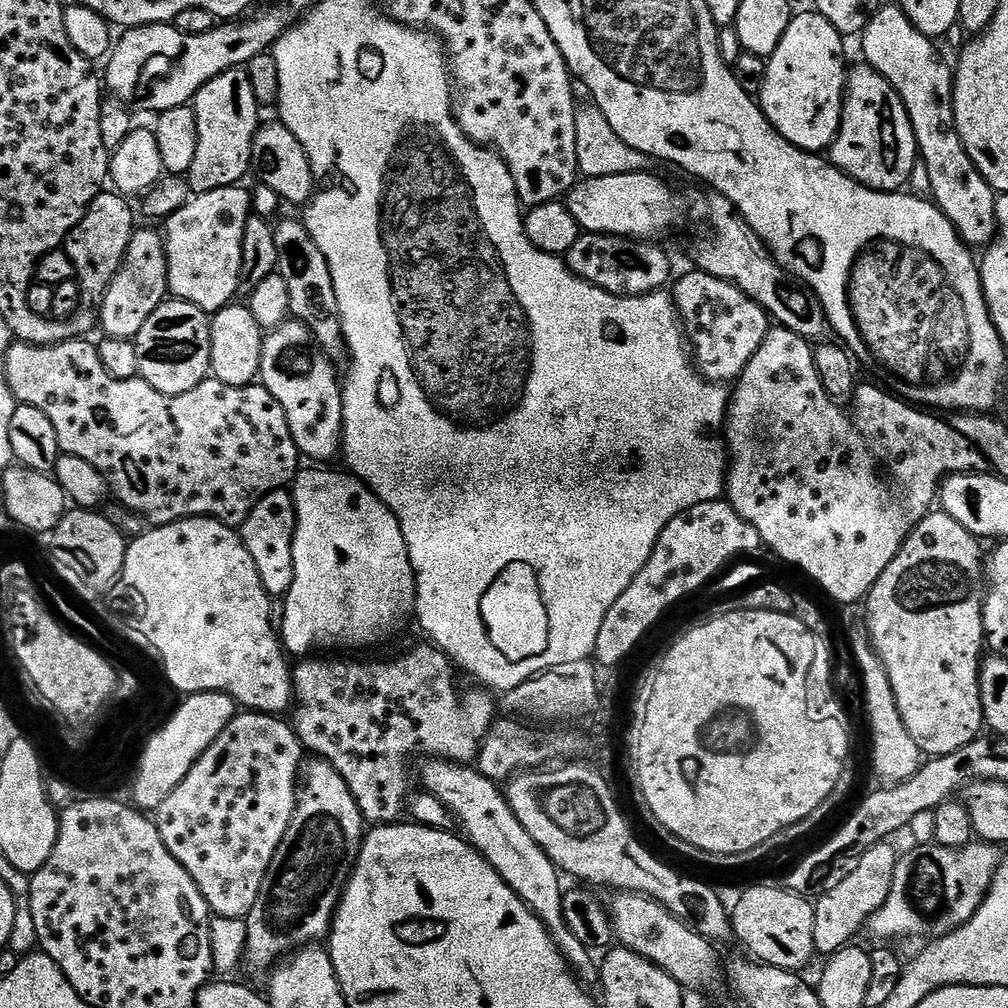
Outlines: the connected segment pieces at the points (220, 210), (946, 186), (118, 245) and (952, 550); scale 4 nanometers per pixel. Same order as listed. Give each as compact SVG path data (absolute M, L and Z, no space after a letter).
M244 186L195 193L162 224L164 250L168 256L168 291L175 299L198 306L203 312L215 314L237 299L242 270L242 230L252 209L249 189Z
M895 3L877 7L868 24L859 37L860 44L864 47L863 63L869 64L902 98L906 106L906 114L910 118L910 126L914 130L916 139L916 150L922 161L922 172L928 175L928 184L932 187L931 199L937 208L946 214L946 218L954 226L954 230L961 240L969 246L987 246L996 238L996 198L997 193L982 178L982 174L974 166L970 154L966 154L962 138L956 129L954 118L954 102L952 101L952 81L954 79L953 69L942 57L936 53L936 48L931 39L922 35L910 22L910 18Z
M105 190L94 198L87 214L74 226L62 247L68 253L70 262L74 266L74 277L80 285L80 305L78 310L67 320L55 318L47 321L48 328L56 338L84 338L89 335L91 328L97 327L100 318L100 307L104 301L106 290L118 274L120 264L124 261L126 250L132 241L132 233L137 227L136 220L132 217L132 208L127 199L115 190Z
M942 510L929 511L918 521L916 527L906 538L906 542L898 550L894 562L890 562L890 566L886 566L886 570L882 570L882 578L878 578L878 582L874 582L874 586L869 590L862 604L864 616L868 619L868 625L866 625L868 638L872 642L872 648L878 654L882 666L886 666L886 674L890 678L890 686L896 695L902 722L906 726L906 730L910 730L910 738L914 738L914 742L918 742L921 753L928 758L954 754L954 750L962 750L962 746L977 739L986 728L982 710L982 694L980 693L980 665L986 652L984 643L985 557L982 552L980 556L980 544L981 541L977 537L971 536L966 530L966 526L954 522L954 518L950 518L950 514L946 514Z

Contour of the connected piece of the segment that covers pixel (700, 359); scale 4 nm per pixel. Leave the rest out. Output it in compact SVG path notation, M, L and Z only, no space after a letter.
M699 270L691 271L675 281L674 299L694 367L706 380L735 382L766 338L770 327L768 311L738 286Z

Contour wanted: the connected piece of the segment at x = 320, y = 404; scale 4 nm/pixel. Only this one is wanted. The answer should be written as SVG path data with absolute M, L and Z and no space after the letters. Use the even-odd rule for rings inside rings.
M289 318L265 335L260 359L259 383L264 385L270 394L286 410L286 422L290 422L290 434L298 446L301 457L312 462L328 462L332 455L342 448L344 434L344 394L341 381L336 381L336 370L327 352L312 337L312 331L295 318Z

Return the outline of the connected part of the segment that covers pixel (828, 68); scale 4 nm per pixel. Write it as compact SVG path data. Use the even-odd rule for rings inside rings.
M797 11L790 26L786 26L786 34L782 34L782 42L778 42L778 50L767 57L766 78L758 97L760 109L788 141L804 152L823 153L831 149L836 140L844 109L844 85L848 83L850 71L850 64L844 61L844 43L845 37L834 26L830 26L830 22L826 22L826 18L819 12Z

